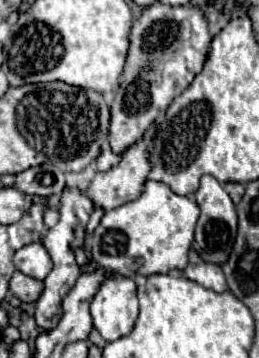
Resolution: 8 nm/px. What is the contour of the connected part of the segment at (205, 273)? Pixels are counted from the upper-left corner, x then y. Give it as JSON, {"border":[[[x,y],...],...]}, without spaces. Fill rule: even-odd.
{"border":[[[190,249],[190,255],[188,257],[190,259],[188,259],[186,269],[180,269],[178,275],[184,275],[184,277],[200,283],[202,287],[212,289],[212,291],[218,291],[218,293],[228,289],[220,265],[210,265],[206,261],[202,261],[202,257],[198,257],[198,253],[194,249]]]}

